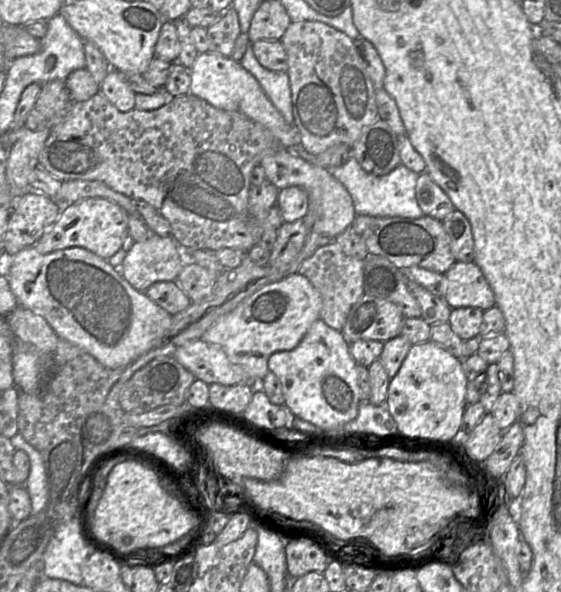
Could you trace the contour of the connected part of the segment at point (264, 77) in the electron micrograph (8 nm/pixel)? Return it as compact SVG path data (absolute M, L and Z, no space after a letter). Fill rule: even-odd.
M251 42L247 45L244 56L239 63L254 76L265 95L286 122L293 124L291 91L287 72L264 68L255 58Z

